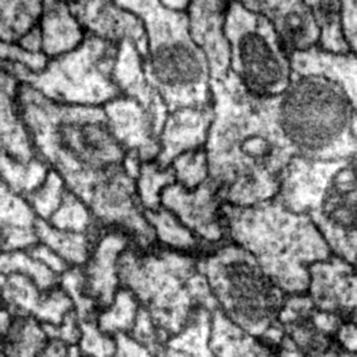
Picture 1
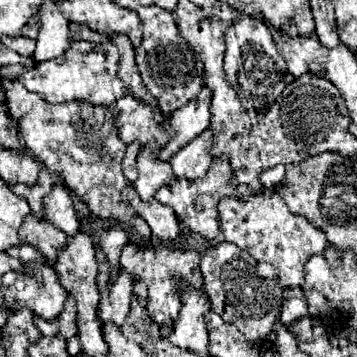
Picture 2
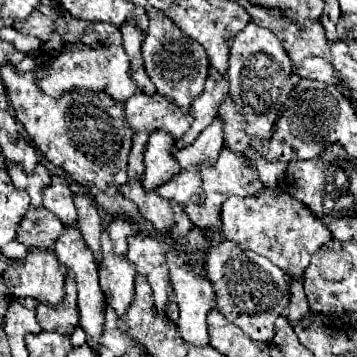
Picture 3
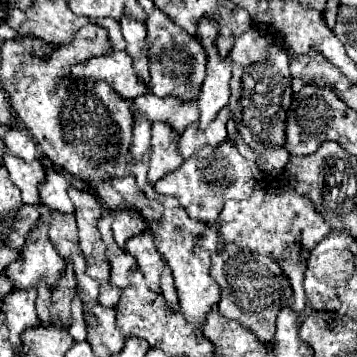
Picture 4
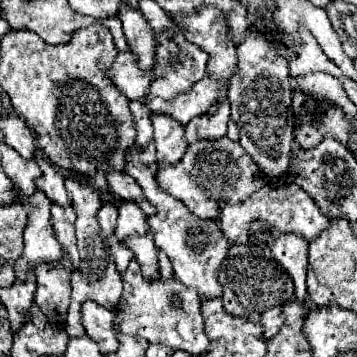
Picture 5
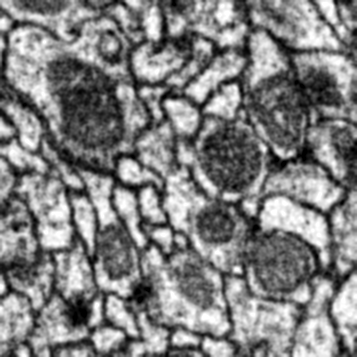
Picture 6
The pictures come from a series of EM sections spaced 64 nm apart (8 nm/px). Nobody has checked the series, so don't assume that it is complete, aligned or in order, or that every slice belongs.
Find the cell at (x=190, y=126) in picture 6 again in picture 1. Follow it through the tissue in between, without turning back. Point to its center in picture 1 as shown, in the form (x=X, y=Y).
(x=152, y=181)

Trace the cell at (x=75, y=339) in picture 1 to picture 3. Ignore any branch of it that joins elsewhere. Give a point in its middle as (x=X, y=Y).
(x=65, y=319)

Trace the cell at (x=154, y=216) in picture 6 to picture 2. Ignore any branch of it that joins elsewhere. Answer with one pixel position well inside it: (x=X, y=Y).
(x=113, y=240)

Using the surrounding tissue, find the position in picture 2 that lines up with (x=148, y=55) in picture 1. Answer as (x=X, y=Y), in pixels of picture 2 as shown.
(x=143, y=57)

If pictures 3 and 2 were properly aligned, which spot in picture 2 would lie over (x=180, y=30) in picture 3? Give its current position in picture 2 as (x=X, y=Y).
(x=175, y=31)

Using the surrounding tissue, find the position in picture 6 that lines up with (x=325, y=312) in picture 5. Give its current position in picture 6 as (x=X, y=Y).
(x=348, y=290)

